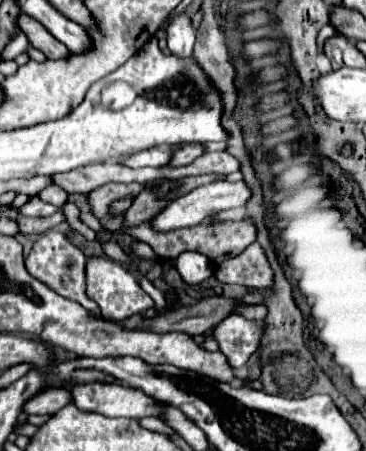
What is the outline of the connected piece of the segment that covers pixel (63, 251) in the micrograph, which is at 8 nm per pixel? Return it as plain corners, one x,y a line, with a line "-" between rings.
47,231
45,235
41,235
29,257
25,259
25,265
27,265
27,271
39,279
41,283
45,283
47,287
51,287
57,295
65,297
65,299
71,299
71,301
77,301
79,305
83,305
85,309
91,309
93,313
99,313
99,307
95,301
91,301
87,295
85,295
85,255
81,249
77,249
63,233
59,231

